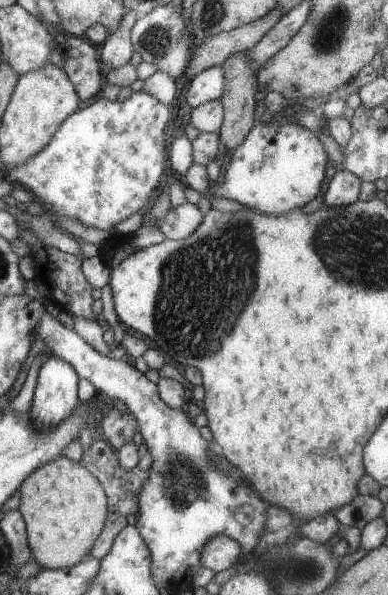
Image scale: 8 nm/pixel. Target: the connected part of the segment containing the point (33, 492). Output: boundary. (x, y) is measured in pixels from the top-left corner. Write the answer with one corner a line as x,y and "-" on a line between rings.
61,455
39,466
20,483
18,510
26,525
28,546
41,568
50,570
70,568
87,559
91,546
101,533
107,517
107,500
99,482
76,461

